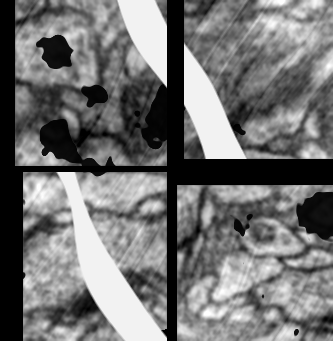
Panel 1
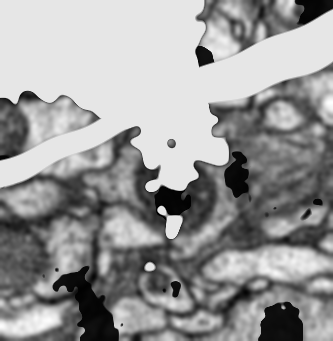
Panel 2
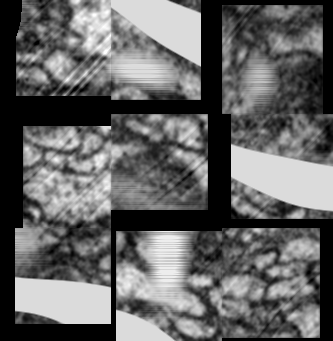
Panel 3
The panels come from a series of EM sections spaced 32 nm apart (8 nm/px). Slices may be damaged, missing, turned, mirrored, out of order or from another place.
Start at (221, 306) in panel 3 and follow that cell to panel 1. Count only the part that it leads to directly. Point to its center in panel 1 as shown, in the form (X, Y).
(312, 152)

